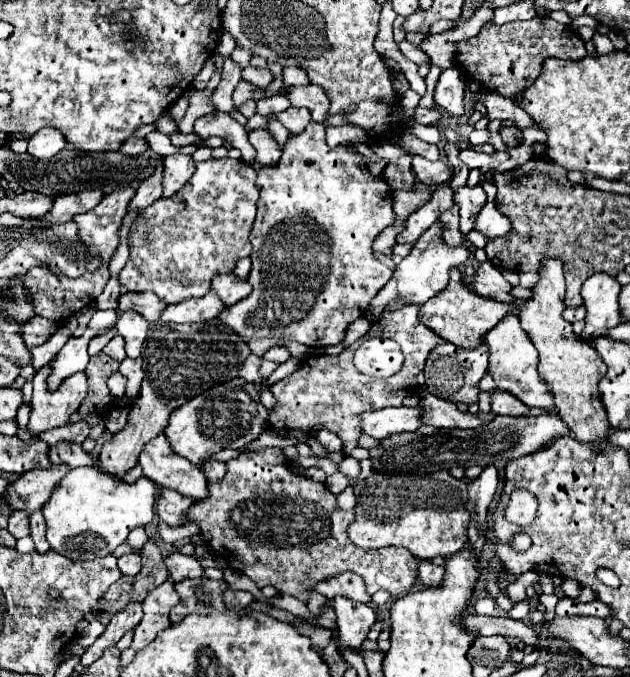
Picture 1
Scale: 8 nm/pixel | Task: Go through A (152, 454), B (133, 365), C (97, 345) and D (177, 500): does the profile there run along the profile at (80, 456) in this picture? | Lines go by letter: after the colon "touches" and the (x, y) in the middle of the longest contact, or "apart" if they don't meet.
A: apart
B: apart
C: apart
D: apart

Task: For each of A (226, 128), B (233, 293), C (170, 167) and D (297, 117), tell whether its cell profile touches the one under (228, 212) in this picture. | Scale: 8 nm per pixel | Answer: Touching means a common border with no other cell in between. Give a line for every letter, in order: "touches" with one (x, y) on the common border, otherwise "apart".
A: touches (247, 162)
B: touches (218, 275)
C: touches (184, 184)
D: apart

